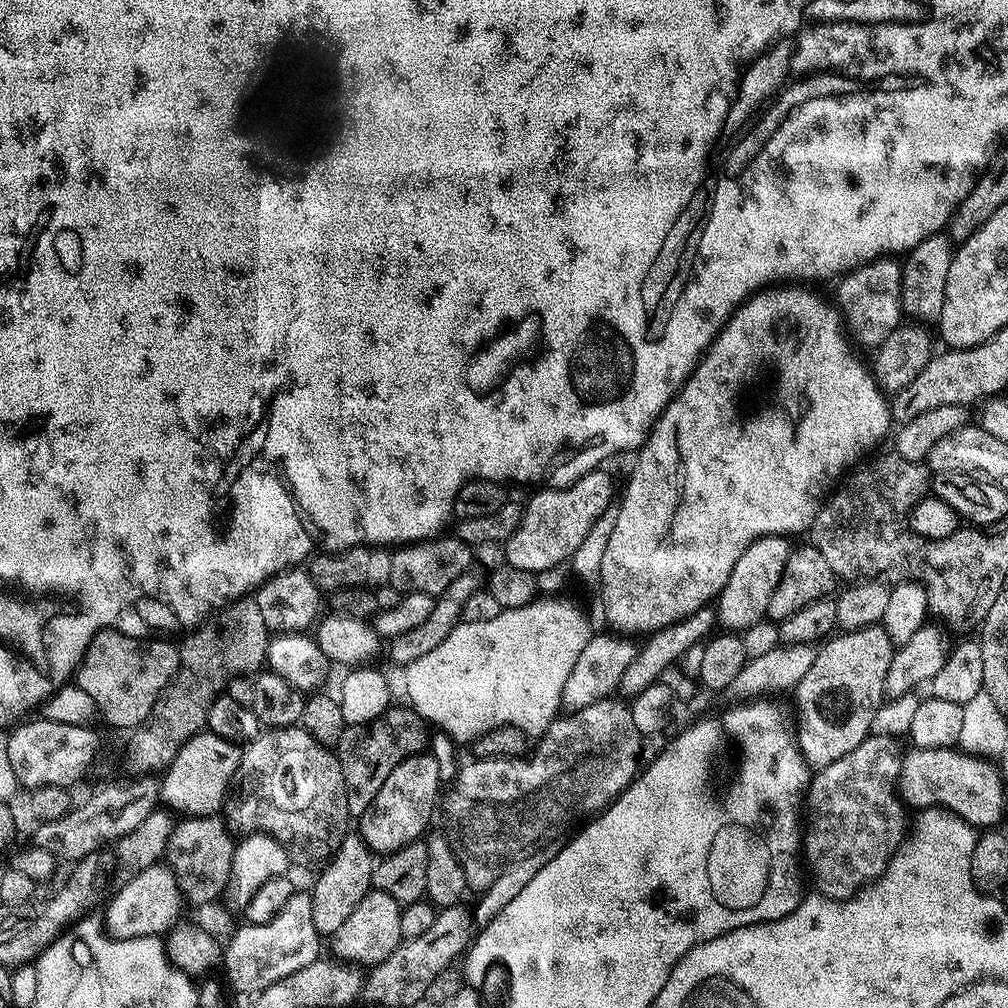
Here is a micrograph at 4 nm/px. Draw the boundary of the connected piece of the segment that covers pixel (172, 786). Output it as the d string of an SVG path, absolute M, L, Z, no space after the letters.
M207 730L190 738L178 750L172 763L162 778L162 800L169 809L185 808L188 816L215 816L224 807L235 781L236 772L240 769L242 748L239 744L231 744L226 738L218 738Z

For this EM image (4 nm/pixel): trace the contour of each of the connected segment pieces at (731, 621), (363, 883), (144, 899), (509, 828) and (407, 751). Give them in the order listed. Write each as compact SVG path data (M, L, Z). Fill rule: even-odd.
M763 536L746 546L742 558L734 562L734 570L730 570L730 578L718 597L718 620L725 629L743 630L767 617L774 586L778 586L794 547L790 541L788 536Z
M345 834L336 853L319 869L320 877L317 878L316 885L311 885L310 891L314 902L314 926L320 931L321 937L331 938L346 923L346 917L353 912L354 906L358 906L358 902L362 902L362 898L366 898L366 894L373 891L372 875L376 869L377 859L377 853L373 852L372 845L363 836Z
M161 862L142 870L138 878L115 889L108 914L104 916L106 931L114 939L134 939L139 936L163 937L181 923L186 901L180 892L179 880L167 863Z
M609 698L607 700L599 700L598 702L590 702L590 706L582 706L581 708L573 708L567 714L557 715L555 720L550 722L550 726L544 731L543 736L539 737L536 749L531 752L527 758L509 758L503 756L502 758L494 758L493 760L478 760L475 758L469 759L469 764L466 762L459 765L459 774L450 786L448 797L445 795L442 800L442 808L444 804L444 820L448 823L446 829L447 835L452 841L452 848L456 852L458 862L462 866L462 870L466 874L466 882L469 889L485 890L493 886L497 881L498 876L502 874L508 866L513 865L514 862L519 862L522 858L528 858L534 854L541 845L550 845L561 839L563 832L567 830L571 824L579 825L581 822L587 821L589 818L595 817L597 814L604 811L608 805L614 803L616 799L624 793L629 784L636 779L638 773L642 768L642 760L640 764L640 743L642 737L638 726L634 726L634 718L632 717L631 707L627 703L624 704L617 698Z
M400 708L384 713L368 724L353 724L345 727L342 738L334 746L336 757L342 766L342 778L346 782L346 810L349 817L359 818L370 810L382 782L390 778L390 773L398 762L421 755L429 743L429 735L424 734L425 723L413 711Z

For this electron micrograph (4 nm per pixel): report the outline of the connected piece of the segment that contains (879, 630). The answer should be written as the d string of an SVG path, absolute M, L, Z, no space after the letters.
M882 626L841 631L823 641L814 666L794 689L800 702L798 743L809 768L819 770L838 762L842 754L850 754L870 735L874 714L886 699L886 672L890 670L893 651L892 640Z

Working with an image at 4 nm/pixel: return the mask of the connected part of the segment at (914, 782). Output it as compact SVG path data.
M917 748L907 753L898 792L909 809L943 810L977 830L992 830L1004 816L1005 777L991 759L952 748Z

